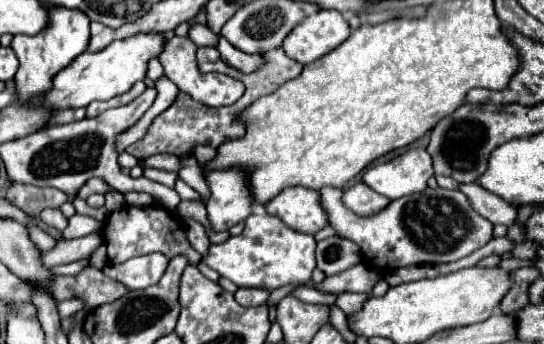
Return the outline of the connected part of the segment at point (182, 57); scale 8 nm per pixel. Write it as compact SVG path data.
M174 36L164 45L164 51L160 53L160 63L164 67L164 73L168 79L172 79L180 91L188 93L192 99L208 105L208 107L222 107L232 105L238 101L244 93L244 85L224 73L200 73L196 65L196 47L188 37Z

